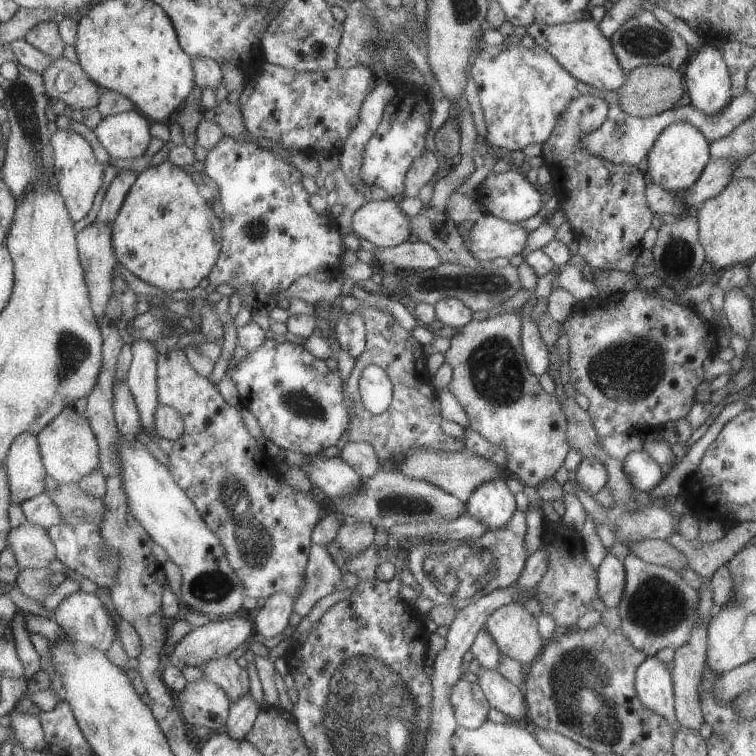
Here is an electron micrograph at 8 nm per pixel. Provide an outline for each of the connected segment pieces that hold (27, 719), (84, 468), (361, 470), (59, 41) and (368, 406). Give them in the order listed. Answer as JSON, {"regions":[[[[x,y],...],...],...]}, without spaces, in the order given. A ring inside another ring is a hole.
{"regions":[[[[10,712],[11,728],[25,750],[43,751],[48,746],[46,732],[37,715]]],[[[75,409],[61,411],[60,415],[38,434],[38,441],[46,472],[57,483],[80,483],[85,475],[101,465],[100,441],[89,418]]],[[[346,438],[340,445],[341,457],[350,464],[364,480],[371,478],[381,468],[376,448],[365,441],[351,441]]],[[[54,20],[40,22],[27,33],[25,39],[55,60],[63,57],[66,42],[59,24]]],[[[375,364],[364,367],[359,388],[365,410],[373,415],[389,410],[394,399],[394,384],[384,368]]]]}

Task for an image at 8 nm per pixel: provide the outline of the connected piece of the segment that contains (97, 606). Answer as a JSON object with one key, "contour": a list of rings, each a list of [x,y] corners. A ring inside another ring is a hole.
{"contour":[[[79,590],[59,603],[53,612],[53,619],[60,624],[65,634],[107,652],[118,636],[117,631],[115,631],[115,622],[113,622],[113,618],[107,609],[107,605],[99,596]]]}

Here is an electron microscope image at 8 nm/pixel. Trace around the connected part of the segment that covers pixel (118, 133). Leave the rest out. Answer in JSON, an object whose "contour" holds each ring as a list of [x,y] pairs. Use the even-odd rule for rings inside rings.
{"contour":[[[137,109],[111,115],[94,130],[108,154],[117,158],[137,158],[149,150],[153,122]]]}

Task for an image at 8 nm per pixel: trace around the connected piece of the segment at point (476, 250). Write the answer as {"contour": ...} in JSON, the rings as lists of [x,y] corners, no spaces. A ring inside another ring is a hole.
{"contour":[[[487,212],[477,222],[473,222],[463,242],[465,248],[468,248],[479,260],[490,263],[491,260],[499,257],[513,258],[513,255],[518,254],[521,247],[524,247],[524,240],[528,239],[528,234],[518,223],[504,221]]]}

